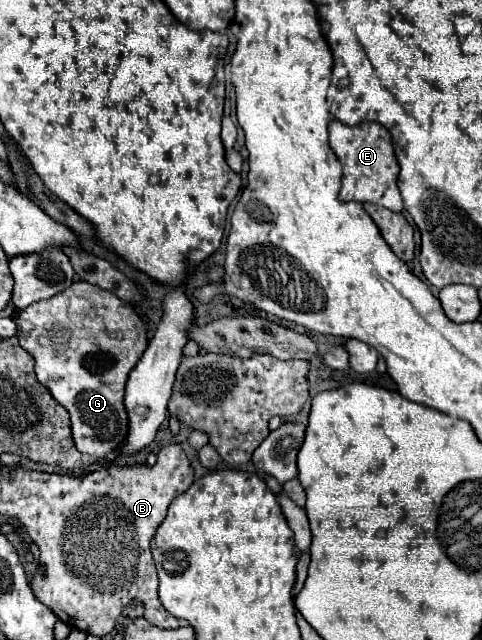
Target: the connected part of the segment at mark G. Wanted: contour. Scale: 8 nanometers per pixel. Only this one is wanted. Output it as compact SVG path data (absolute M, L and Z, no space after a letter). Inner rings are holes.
M78 281L48 301L32 303L18 313L18 341L36 361L36 379L70 413L76 449L104 459L128 437L124 387L130 371L148 347L142 319L114 293Z

